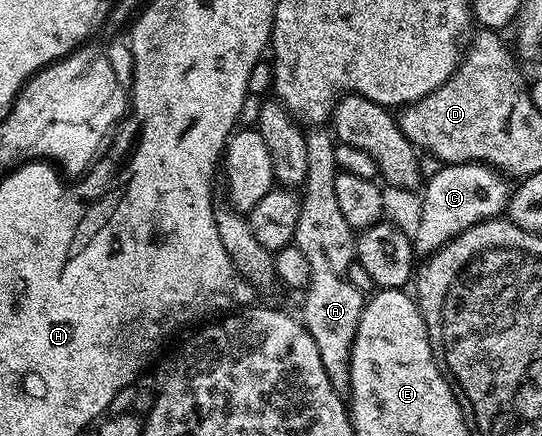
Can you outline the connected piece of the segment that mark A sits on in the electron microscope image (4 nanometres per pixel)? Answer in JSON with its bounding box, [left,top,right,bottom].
[294,127,365,397]

